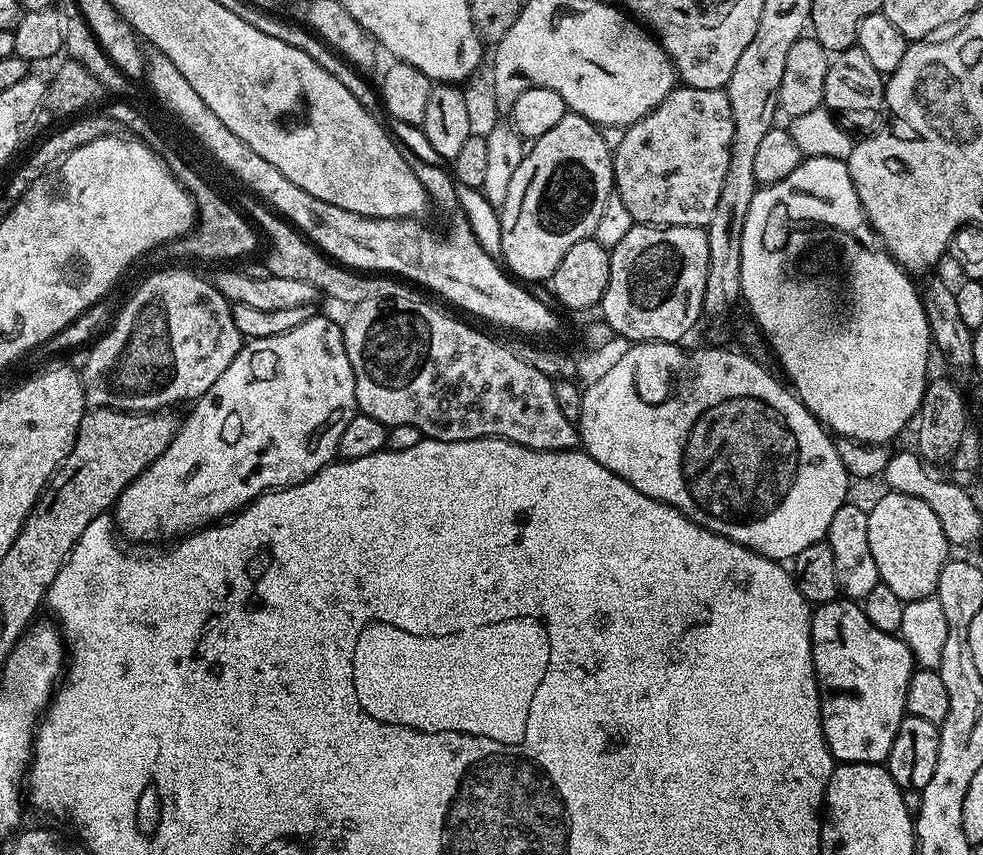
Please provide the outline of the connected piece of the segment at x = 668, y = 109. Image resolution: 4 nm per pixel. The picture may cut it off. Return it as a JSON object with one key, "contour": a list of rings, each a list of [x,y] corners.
{"contour":[[[677,86],[669,96],[657,106],[650,114],[646,114],[638,122],[629,124],[623,129],[620,140],[614,145],[612,152],[612,183],[615,195],[622,198],[626,210],[630,210],[630,218],[636,224],[654,224],[658,228],[670,226],[694,226],[707,229],[710,218],[714,218],[714,210],[718,210],[718,198],[722,195],[722,186],[726,183],[726,170],[730,167],[730,150],[734,142],[734,110],[730,108],[730,98],[724,88],[690,88]]]}

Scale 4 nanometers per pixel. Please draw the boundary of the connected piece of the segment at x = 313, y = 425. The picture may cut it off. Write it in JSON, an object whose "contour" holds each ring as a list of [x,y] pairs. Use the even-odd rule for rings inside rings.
{"contour":[[[314,314],[309,320],[302,322],[302,326],[298,326],[286,334],[248,340],[241,347],[234,362],[230,362],[230,366],[226,366],[226,370],[222,370],[218,382],[214,382],[214,386],[210,386],[210,390],[206,390],[206,394],[199,396],[191,408],[192,413],[181,419],[180,428],[176,431],[176,436],[170,442],[170,446],[166,446],[163,454],[137,480],[130,482],[123,494],[116,500],[114,524],[121,537],[132,542],[168,542],[173,538],[183,538],[189,532],[198,532],[201,528],[207,528],[209,524],[215,524],[239,512],[252,500],[258,499],[262,493],[274,492],[278,488],[289,488],[300,484],[325,468],[327,464],[333,463],[338,438],[342,438],[342,430],[346,430],[350,418],[354,418],[358,411],[354,390],[354,370],[350,366],[350,358],[346,354],[343,327],[320,314]]]}

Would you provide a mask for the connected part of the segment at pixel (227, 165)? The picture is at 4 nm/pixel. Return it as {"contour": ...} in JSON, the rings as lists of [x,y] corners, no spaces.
{"contour":[[[153,51],[147,57],[146,81],[152,87],[152,92],[196,135],[196,140],[233,176],[241,180],[256,196],[261,196],[263,203],[269,209],[275,210],[283,216],[289,224],[300,229],[325,256],[343,264],[346,268],[359,270],[365,274],[391,274],[405,281],[415,282],[422,280],[429,284],[436,284],[438,288],[464,288],[464,252],[472,252],[472,256],[480,256],[480,249],[484,247],[481,238],[476,237],[472,229],[472,220],[466,209],[460,205],[458,185],[449,169],[444,166],[430,165],[429,162],[413,159],[411,161],[414,174],[428,191],[434,208],[444,215],[448,229],[444,236],[431,232],[426,225],[420,224],[419,219],[391,220],[390,218],[373,218],[354,214],[350,210],[342,210],[342,206],[330,206],[330,202],[322,202],[322,198],[314,198],[314,194],[306,194],[302,186],[294,186],[278,166],[270,166],[262,154],[250,150],[238,134],[226,130],[218,119],[218,114],[194,94],[194,90],[178,74],[174,62],[162,53]]]}

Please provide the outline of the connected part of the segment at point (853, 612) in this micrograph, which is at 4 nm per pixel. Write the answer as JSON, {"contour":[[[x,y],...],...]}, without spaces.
{"contour":[[[837,598],[819,605],[812,614],[812,661],[816,671],[816,683],[820,686],[820,721],[828,748],[832,751],[833,761],[841,764],[884,764],[890,754],[890,746],[894,746],[894,734],[898,734],[898,726],[905,718],[906,690],[910,686],[910,678],[914,671],[912,652],[901,640],[899,635],[878,630],[870,622],[867,611],[857,601],[847,598]]]}

